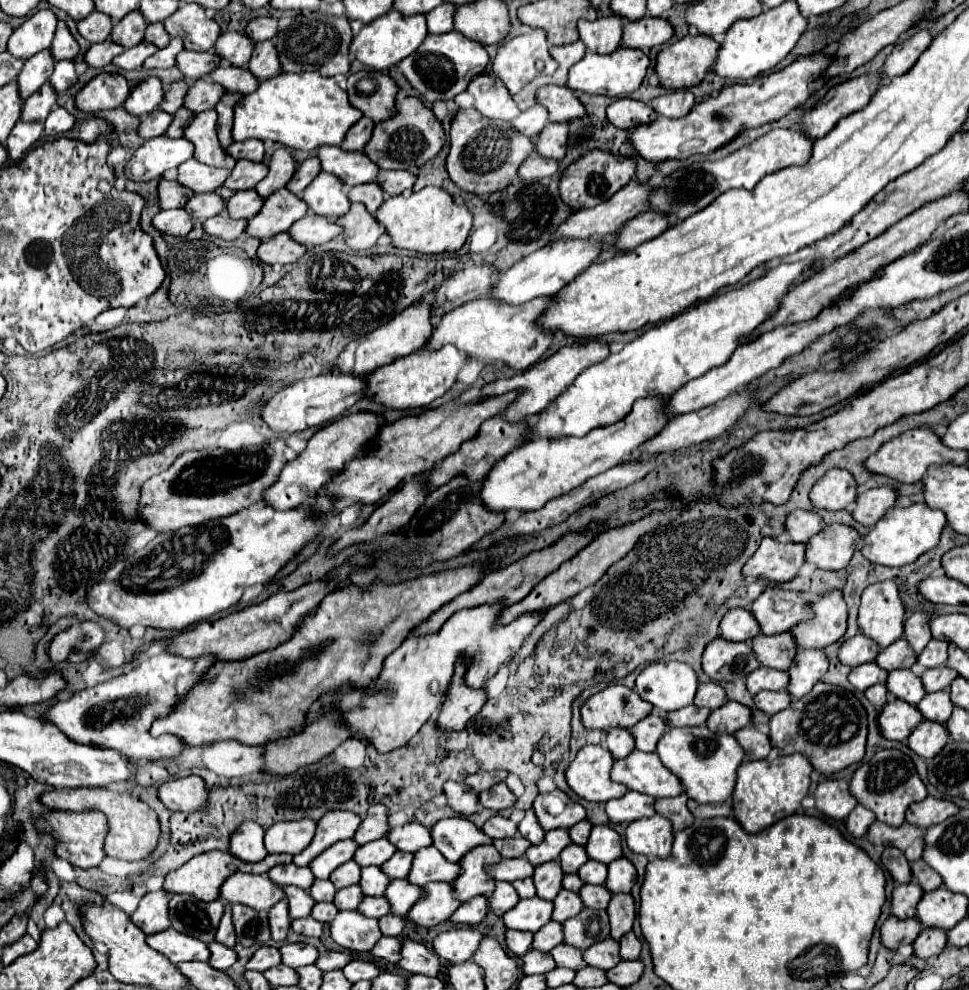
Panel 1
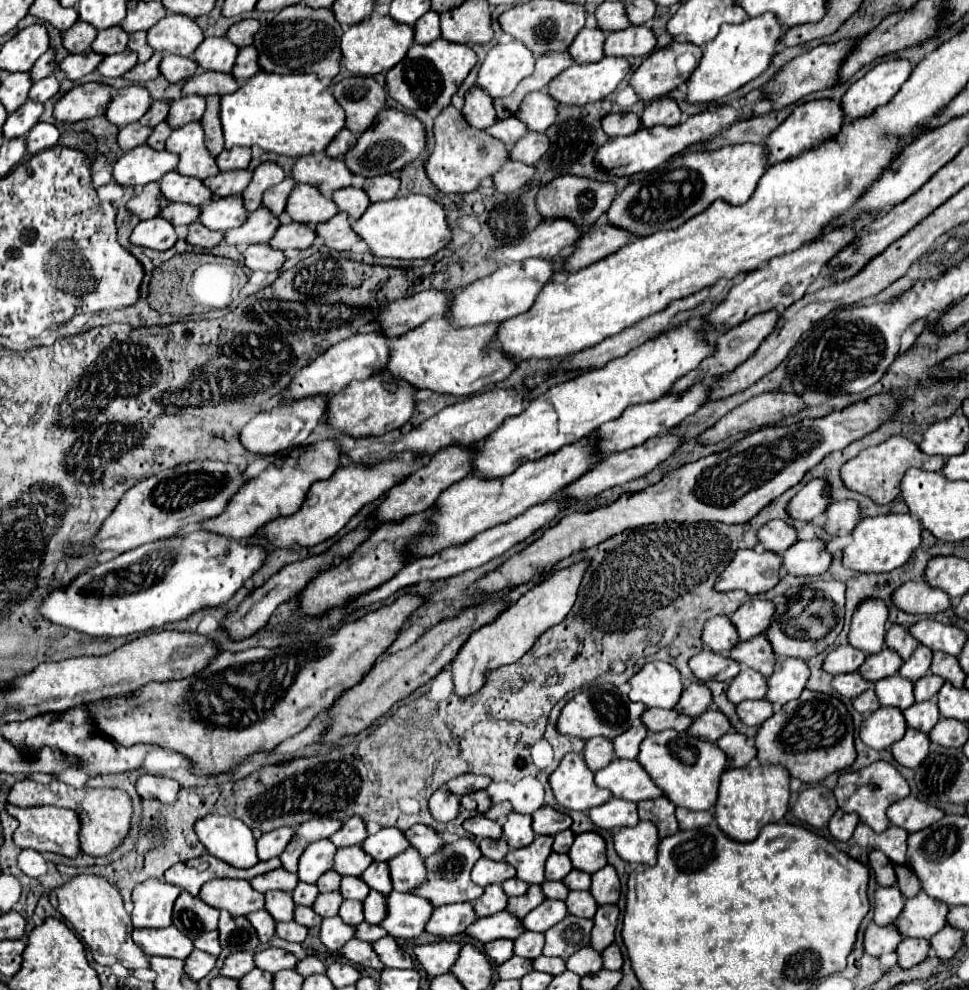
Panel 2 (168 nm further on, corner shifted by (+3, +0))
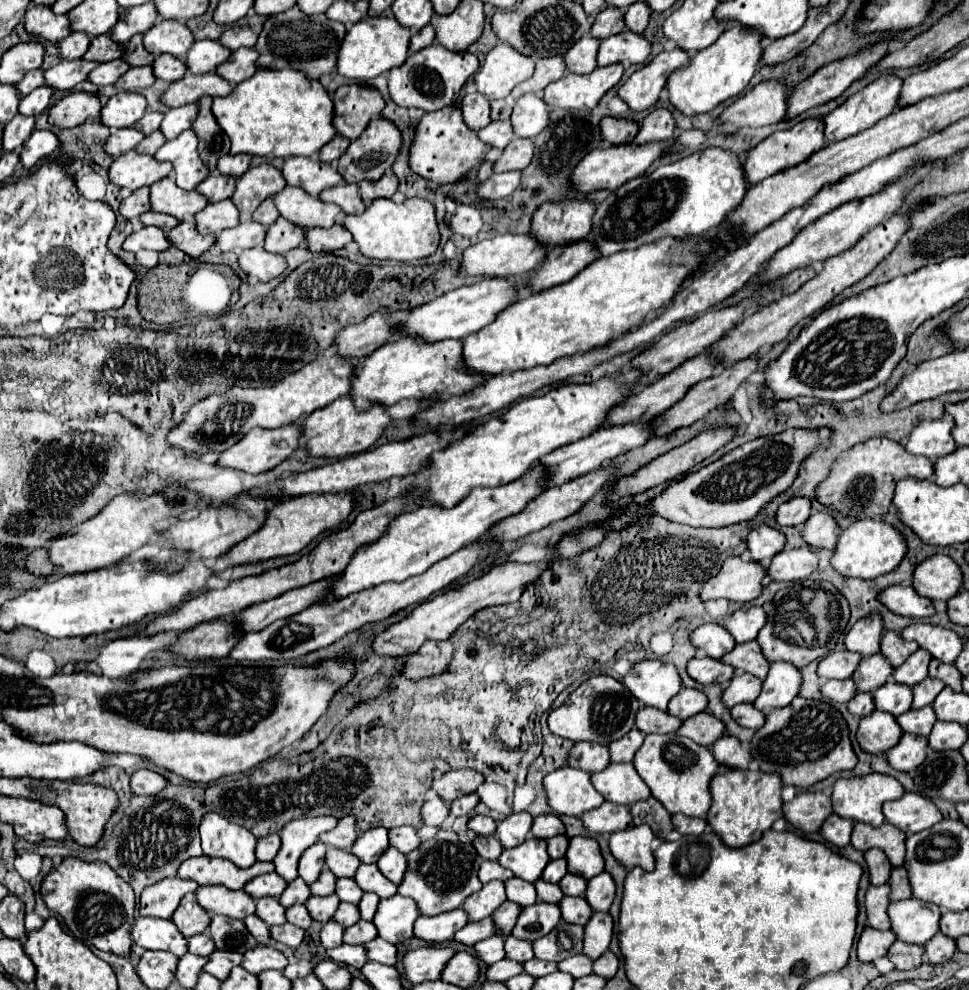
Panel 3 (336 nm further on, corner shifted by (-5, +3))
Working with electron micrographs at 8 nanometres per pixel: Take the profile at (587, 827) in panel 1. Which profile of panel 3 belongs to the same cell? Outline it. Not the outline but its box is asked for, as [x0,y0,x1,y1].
[547,834,569,860]

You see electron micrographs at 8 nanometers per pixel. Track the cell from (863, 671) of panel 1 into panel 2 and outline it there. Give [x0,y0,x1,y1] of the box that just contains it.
[831,673,871,699]

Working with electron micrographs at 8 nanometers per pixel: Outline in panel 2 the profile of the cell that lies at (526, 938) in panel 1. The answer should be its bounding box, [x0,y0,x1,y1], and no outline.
[485,939,513,963]

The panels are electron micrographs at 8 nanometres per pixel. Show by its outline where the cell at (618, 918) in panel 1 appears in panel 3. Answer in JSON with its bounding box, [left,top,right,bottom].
[583,912,613,960]

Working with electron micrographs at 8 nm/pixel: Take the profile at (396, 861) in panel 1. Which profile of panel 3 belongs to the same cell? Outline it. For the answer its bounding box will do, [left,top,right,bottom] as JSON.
[355,864,397,898]

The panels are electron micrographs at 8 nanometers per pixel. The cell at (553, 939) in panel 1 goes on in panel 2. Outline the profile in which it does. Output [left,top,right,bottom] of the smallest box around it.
[513,933,543,959]

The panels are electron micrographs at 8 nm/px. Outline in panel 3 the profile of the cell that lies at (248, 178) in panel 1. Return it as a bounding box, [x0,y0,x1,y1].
[197,174,237,202]

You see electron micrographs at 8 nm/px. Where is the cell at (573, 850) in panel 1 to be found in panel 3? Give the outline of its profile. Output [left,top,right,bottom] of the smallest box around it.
[543,858,567,882]

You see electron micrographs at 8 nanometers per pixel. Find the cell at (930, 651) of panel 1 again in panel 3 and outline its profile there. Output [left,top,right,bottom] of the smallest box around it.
[893,648,931,686]

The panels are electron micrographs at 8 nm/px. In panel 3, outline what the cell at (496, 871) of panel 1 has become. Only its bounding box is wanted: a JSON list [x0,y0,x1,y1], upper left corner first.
[479,860,513,884]

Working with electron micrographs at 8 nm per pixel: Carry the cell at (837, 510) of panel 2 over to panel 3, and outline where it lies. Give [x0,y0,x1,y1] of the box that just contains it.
[803,510,839,548]

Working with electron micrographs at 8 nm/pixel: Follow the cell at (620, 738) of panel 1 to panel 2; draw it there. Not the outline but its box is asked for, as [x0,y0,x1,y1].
[581,739,615,771]

